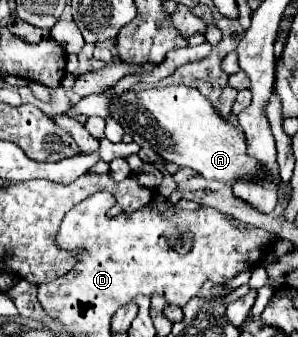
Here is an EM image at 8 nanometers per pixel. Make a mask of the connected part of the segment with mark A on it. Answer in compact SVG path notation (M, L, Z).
M165 87L149 91L125 91L111 103L111 117L119 121L125 133L133 135L139 147L149 147L165 161L193 169L209 181L261 181L265 167L247 155L247 139L193 87Z

